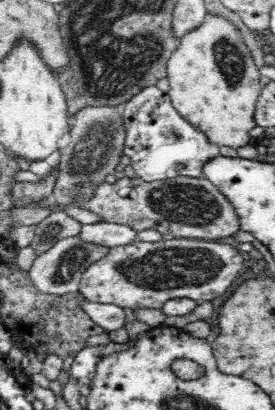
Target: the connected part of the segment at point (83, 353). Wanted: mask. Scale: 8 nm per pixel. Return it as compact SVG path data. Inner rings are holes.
M110 341L106 345L98 345L77 351L68 369L71 380L76 380L78 384L82 385L82 388L86 387L95 374L97 359L104 354L118 351L127 345L126 343L119 344Z

